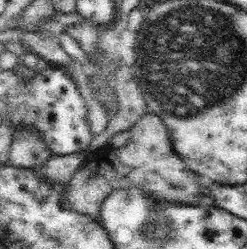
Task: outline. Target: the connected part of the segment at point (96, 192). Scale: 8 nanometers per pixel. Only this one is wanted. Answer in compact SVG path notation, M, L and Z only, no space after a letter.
M147 112L129 130L130 139L120 148L111 148L108 143L91 152L84 165L75 171L67 182L67 191L62 205L65 210L74 210L89 215L100 222L103 199L118 188L140 186L156 201L180 202L196 205L202 203L203 193L198 183L199 176L191 171L182 158L173 150L167 127L154 113Z

